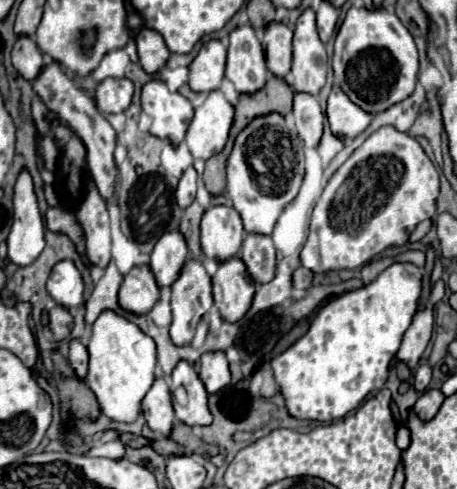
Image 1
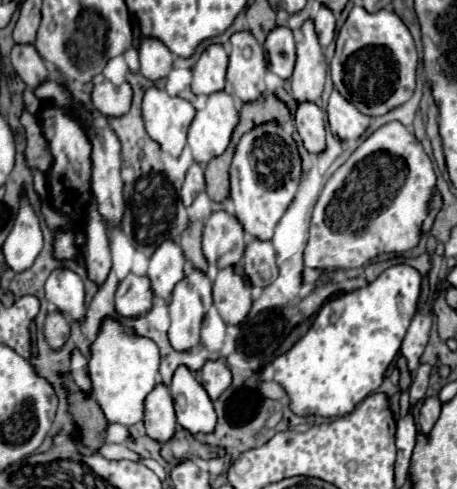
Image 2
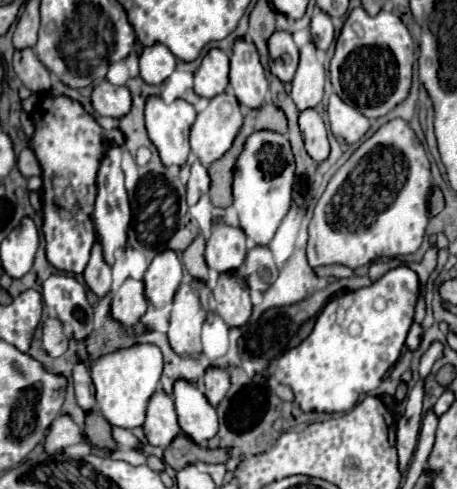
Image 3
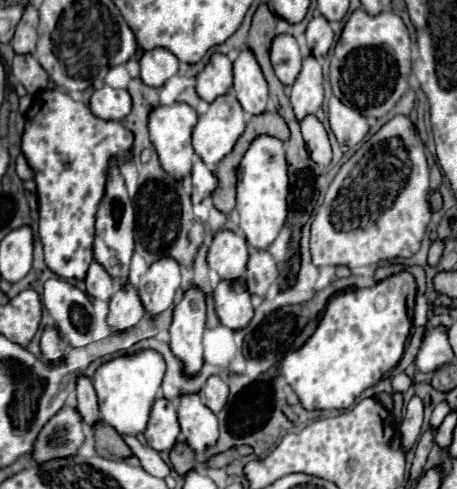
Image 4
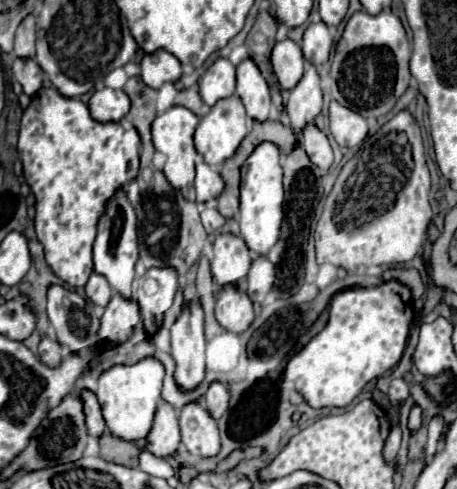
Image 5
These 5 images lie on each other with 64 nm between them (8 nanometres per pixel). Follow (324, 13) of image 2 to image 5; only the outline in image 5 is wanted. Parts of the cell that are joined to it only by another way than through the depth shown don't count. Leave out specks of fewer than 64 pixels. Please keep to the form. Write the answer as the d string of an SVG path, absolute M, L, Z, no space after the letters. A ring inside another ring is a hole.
M316 22L310 24L304 32L304 40L302 40L302 52L304 58L310 64L324 64L328 60L332 48L332 36L328 32L328 26L324 22Z

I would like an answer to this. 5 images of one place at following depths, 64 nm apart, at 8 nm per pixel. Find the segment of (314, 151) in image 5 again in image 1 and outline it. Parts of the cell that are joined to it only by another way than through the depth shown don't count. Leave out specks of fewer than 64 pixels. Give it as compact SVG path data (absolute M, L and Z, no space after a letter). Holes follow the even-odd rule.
M296 92L294 94L294 108L292 108L296 128L300 138L308 148L318 146L322 138L322 110L318 104L318 98L308 92Z

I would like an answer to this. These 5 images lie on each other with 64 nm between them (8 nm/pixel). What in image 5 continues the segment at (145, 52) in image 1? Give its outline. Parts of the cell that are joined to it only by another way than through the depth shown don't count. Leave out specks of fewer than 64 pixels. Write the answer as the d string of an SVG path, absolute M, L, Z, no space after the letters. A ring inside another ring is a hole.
M156 50L152 54L146 54L140 62L142 68L142 80L146 86L150 88L160 88L164 82L176 82L182 76L182 68L180 62L176 60L176 56L172 56L170 52L164 50Z

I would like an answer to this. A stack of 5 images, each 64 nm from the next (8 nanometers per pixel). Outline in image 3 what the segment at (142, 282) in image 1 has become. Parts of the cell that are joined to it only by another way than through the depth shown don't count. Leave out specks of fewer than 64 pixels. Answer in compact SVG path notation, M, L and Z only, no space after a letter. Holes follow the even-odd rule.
M126 278L124 284L112 294L112 316L126 326L138 324L146 314L146 308L148 300L144 296L142 280Z

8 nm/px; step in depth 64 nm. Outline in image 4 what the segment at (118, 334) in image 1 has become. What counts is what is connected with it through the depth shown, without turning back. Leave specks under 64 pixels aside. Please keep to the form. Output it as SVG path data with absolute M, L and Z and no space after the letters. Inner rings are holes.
M140 350L136 354L126 354L104 362L92 376L94 390L98 394L100 420L120 434L140 434L144 432L152 408L152 400L160 396L160 384L166 372L164 358L156 350Z

